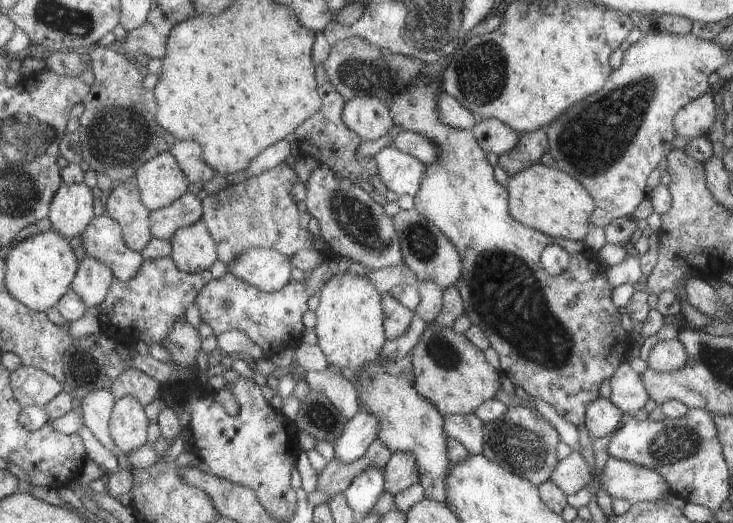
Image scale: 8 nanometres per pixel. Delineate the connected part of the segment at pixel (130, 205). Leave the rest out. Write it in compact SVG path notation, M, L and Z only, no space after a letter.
M133 182L115 184L107 200L106 213L123 227L128 248L141 252L151 242L151 211L142 201L142 193Z

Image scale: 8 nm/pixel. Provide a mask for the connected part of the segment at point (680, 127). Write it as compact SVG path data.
M705 92L682 108L675 116L675 126L682 138L706 136L714 122L714 100Z

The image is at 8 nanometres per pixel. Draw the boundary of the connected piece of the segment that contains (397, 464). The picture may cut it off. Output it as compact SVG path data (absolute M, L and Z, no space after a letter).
M396 452L383 468L386 476L384 492L392 497L419 482L419 462L412 452Z

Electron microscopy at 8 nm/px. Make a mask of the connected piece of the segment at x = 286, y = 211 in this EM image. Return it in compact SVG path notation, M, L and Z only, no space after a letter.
M281 162L273 168L264 171L262 174L258 174L258 176L248 177L242 183L229 185L219 193L210 194L204 198L202 201L202 220L211 231L215 243L218 245L220 262L223 262L225 265L230 264L234 260L238 260L238 256L244 255L244 252L247 252L250 248L276 250L276 252L284 253L284 256L289 257L292 254L296 254L296 252L300 252L300 250L316 250L316 252L320 252L324 257L326 263L337 267L341 256L335 254L326 242L326 239L321 236L314 238L314 235L310 234L309 230L302 230L300 228L298 206L296 206L296 202L294 202L291 194L292 188L294 188L294 182L298 182L296 172L286 162Z

